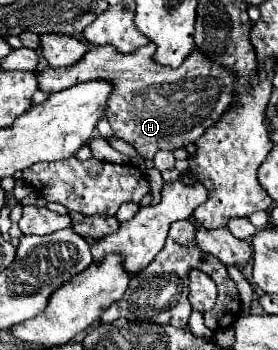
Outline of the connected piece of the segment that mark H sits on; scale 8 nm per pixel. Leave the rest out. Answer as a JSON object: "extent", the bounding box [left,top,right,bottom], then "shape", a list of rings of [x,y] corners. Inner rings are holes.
{"extent":[36,44,236,158],"shape":[[[148,44],[148,46],[142,46],[142,48],[134,50],[132,54],[118,54],[114,50],[114,46],[100,46],[100,48],[94,46],[84,54],[84,58],[80,58],[80,62],[76,62],[72,66],[64,66],[64,68],[46,66],[42,72],[36,72],[38,90],[54,94],[54,92],[66,90],[66,88],[70,88],[72,84],[78,84],[78,82],[92,82],[92,80],[110,82],[112,84],[112,94],[110,94],[108,104],[106,104],[106,118],[108,118],[114,134],[118,138],[122,138],[124,142],[132,144],[142,158],[154,158],[154,154],[158,150],[176,150],[176,148],[182,148],[188,142],[194,142],[196,138],[200,138],[204,134],[206,128],[216,124],[218,118],[230,106],[232,90],[234,90],[234,78],[236,78],[232,70],[228,70],[224,66],[216,66],[216,62],[212,64],[198,50],[194,50],[178,68],[158,66],[152,60],[154,50],[156,50],[156,46]],[[212,66],[214,66],[214,78],[208,78]]]}

